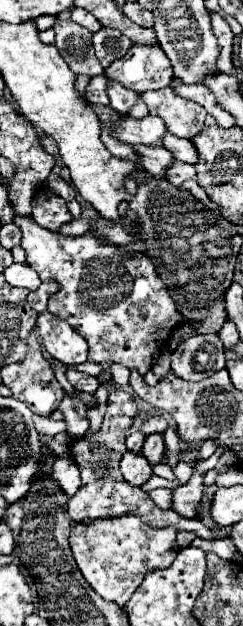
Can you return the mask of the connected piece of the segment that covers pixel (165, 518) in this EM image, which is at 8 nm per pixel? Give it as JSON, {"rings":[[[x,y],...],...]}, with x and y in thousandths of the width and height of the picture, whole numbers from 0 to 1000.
{"rings":[[[457,623],[449,626],[449,642],[440,642],[440,658],[416,677],[416,687],[399,693],[350,693],[333,700],[292,700],[284,709],[284,725],[309,735],[325,754],[333,754],[333,780],[309,786],[309,792],[284,796],[276,802],[276,818],[300,831],[342,831],[342,827],[465,827],[465,824],[514,824],[514,821],[556,821],[572,824],[597,837],[646,840],[646,843],[687,843],[720,840],[728,847],[778,847],[802,850],[819,859],[877,859],[877,850],[835,840],[819,827],[770,831],[720,815],[663,815],[638,808],[638,802],[588,786],[580,780],[556,780],[523,773],[498,760],[490,738],[514,722],[514,700],[523,687],[539,684],[556,665],[572,661],[564,642],[531,626],[506,623]]]}

